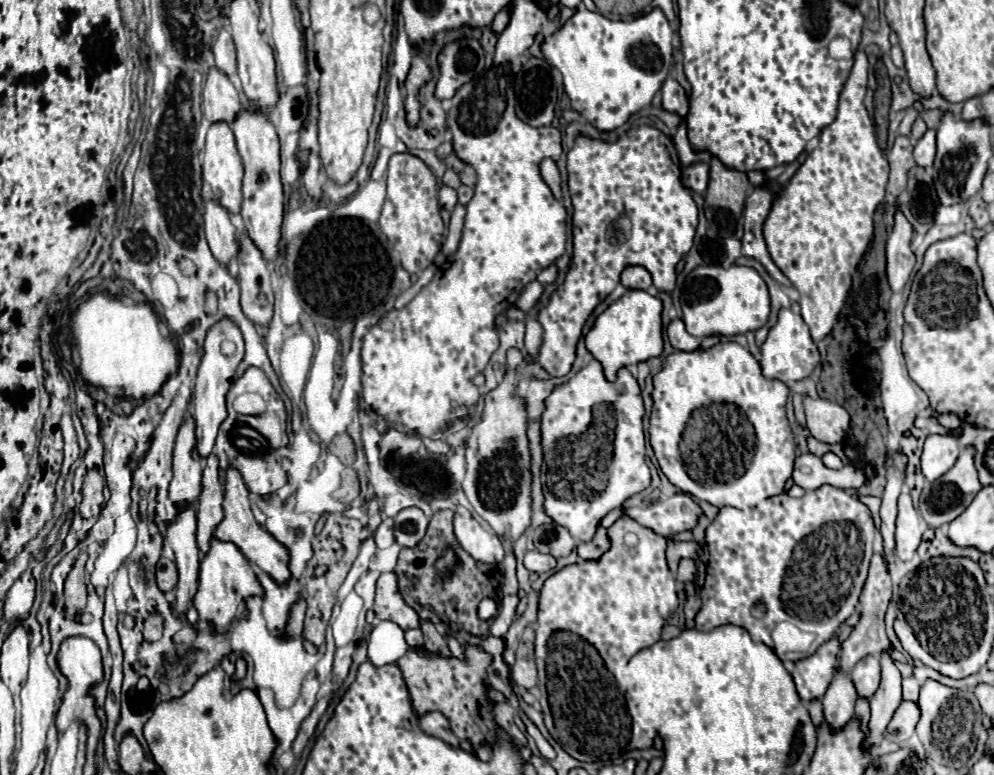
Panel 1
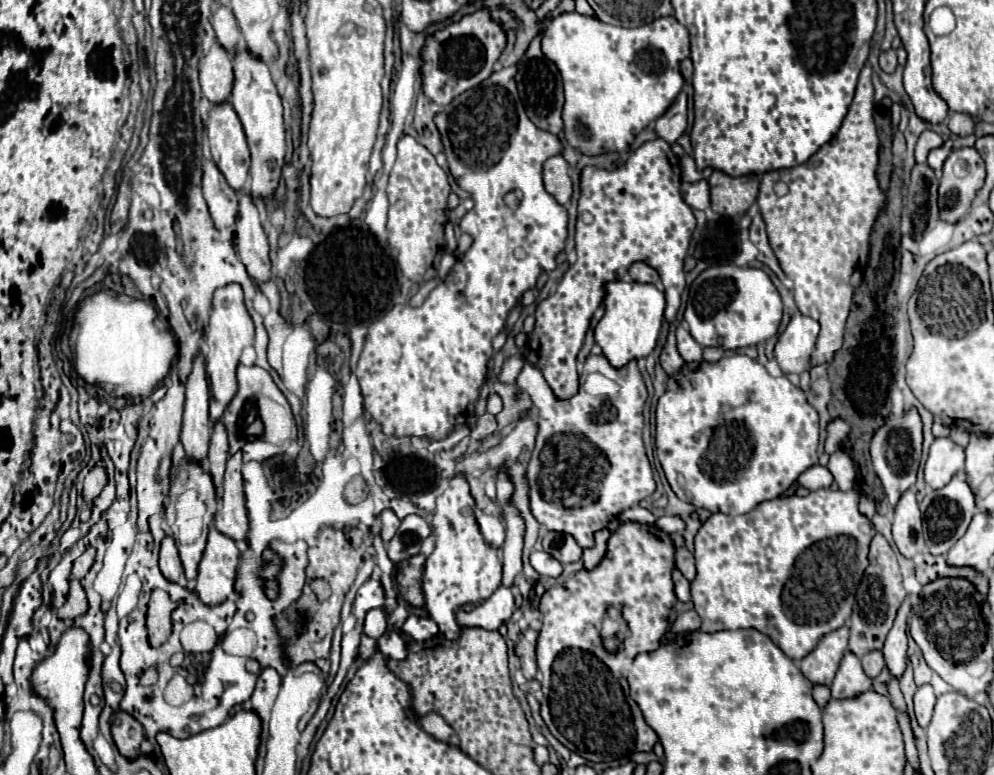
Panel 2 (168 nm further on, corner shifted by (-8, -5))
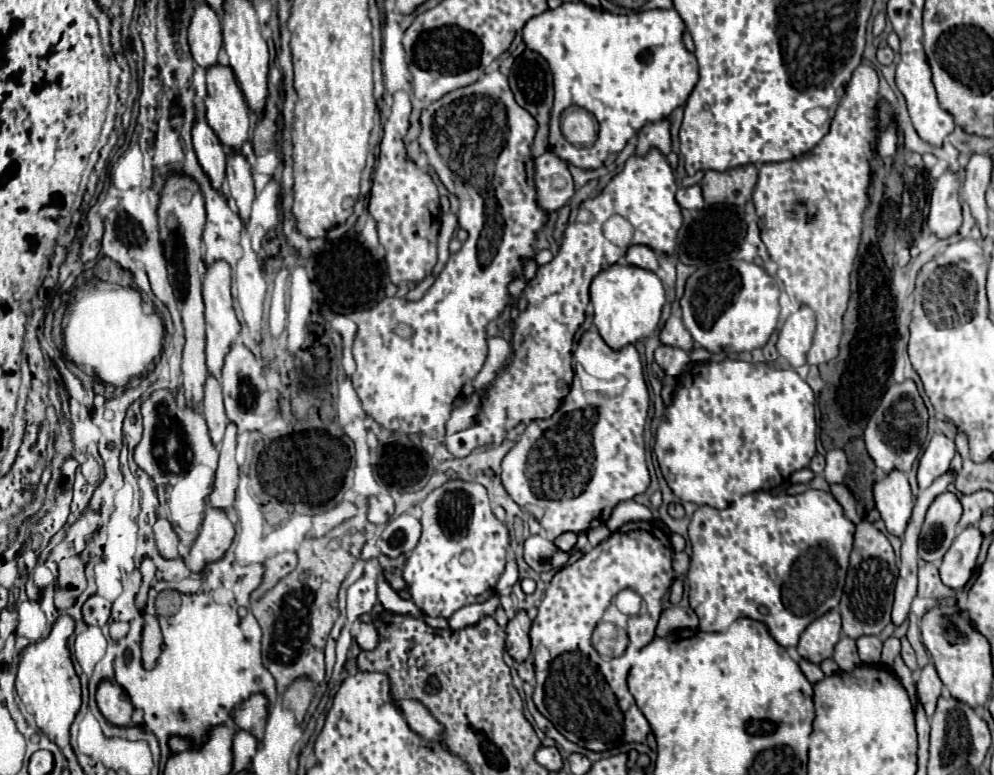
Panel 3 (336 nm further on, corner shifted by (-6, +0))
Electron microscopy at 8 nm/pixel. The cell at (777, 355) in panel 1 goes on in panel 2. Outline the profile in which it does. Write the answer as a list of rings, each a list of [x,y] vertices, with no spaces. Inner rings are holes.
[[[796,312],[786,326],[786,330],[780,334],[774,356],[776,362],[780,364],[782,372],[788,374],[802,374],[804,370],[810,368],[810,358],[816,348],[816,338],[818,338],[818,322],[814,318],[802,316]]]

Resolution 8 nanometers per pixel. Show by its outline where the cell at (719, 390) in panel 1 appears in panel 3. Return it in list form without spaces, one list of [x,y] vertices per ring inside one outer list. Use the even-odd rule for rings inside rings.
[[[724,359],[720,363],[702,363],[702,365],[692,363],[688,367],[688,371],[684,375],[680,375],[680,389],[674,393],[674,399],[666,409],[666,419],[656,429],[654,453],[658,457],[658,465],[662,467],[662,473],[666,477],[668,487],[682,501],[692,501],[696,505],[710,505],[710,507],[716,507],[716,509],[724,509],[740,495],[754,493],[754,491],[760,491],[760,489],[768,491],[768,489],[774,489],[778,485],[782,485],[784,481],[788,481],[788,477],[794,471],[808,467],[810,459],[816,453],[814,403],[816,403],[816,399],[814,399],[812,389],[808,387],[808,383],[804,379],[800,379],[800,375],[794,369],[772,369],[766,363],[744,363],[744,361],[730,361],[730,359]]]

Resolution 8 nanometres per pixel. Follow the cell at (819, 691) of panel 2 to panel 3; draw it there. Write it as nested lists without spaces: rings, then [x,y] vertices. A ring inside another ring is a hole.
[[[800,659],[800,669],[802,669],[802,673],[806,675],[806,679],[810,681],[810,683],[816,683],[816,681],[820,681],[822,677],[824,677],[824,673],[820,671],[820,667],[818,665],[814,665],[812,661],[806,661],[806,659]]]

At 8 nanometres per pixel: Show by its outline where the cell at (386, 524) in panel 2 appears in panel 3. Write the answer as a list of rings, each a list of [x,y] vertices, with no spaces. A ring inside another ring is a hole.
[[[388,495],[368,497],[368,521],[376,525],[386,525],[388,517],[394,513],[394,501]]]

